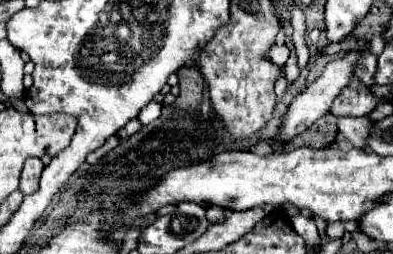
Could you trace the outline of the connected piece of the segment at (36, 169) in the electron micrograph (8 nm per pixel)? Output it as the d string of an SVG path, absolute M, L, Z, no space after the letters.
M28 157L28 161L24 163L22 177L20 177L20 191L24 195L30 195L38 189L38 179L40 179L42 169L44 169L44 165L38 157Z

